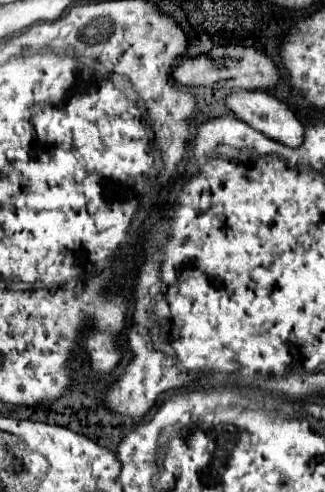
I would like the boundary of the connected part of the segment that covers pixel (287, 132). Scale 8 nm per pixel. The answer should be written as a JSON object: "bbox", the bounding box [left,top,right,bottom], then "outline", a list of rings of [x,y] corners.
{"bbox":[224,90,304,146],"outline":[[[236,90],[236,92],[230,92],[226,98],[224,98],[224,104],[228,106],[230,112],[234,112],[240,120],[244,120],[246,124],[250,124],[252,128],[264,132],[266,136],[274,138],[274,140],[280,140],[282,144],[286,146],[300,146],[302,144],[302,138],[304,138],[304,128],[298,120],[298,116],[294,114],[294,110],[284,104],[282,100],[274,98],[272,94],[268,92],[262,92],[262,90]]]}

